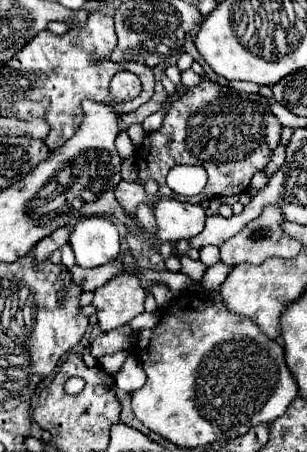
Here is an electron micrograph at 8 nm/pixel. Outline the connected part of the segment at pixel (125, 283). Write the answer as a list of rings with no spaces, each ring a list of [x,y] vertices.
[[[121,273],[93,291],[93,307],[97,309],[99,327],[113,331],[127,325],[135,315],[143,311],[145,289],[139,277]]]

